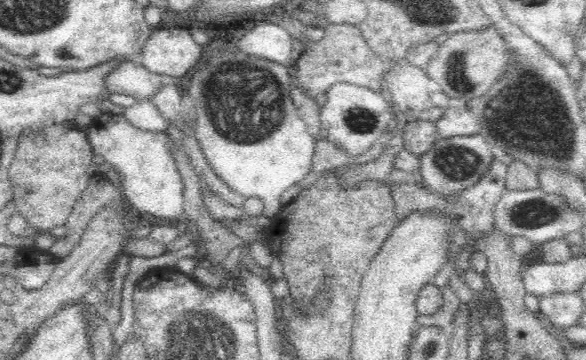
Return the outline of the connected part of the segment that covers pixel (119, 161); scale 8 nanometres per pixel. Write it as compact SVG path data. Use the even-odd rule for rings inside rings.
M103 113L101 117L93 119L87 131L89 145L93 151L103 157L111 167L121 177L121 191L127 195L127 205L133 207L135 211L143 215L155 215L155 217L165 217L167 221L173 223L183 223L185 221L185 211L183 211L183 183L179 177L179 171L175 167L173 157L169 155L167 141L163 133L151 133L137 129L129 125L123 115L113 115L113 113Z

